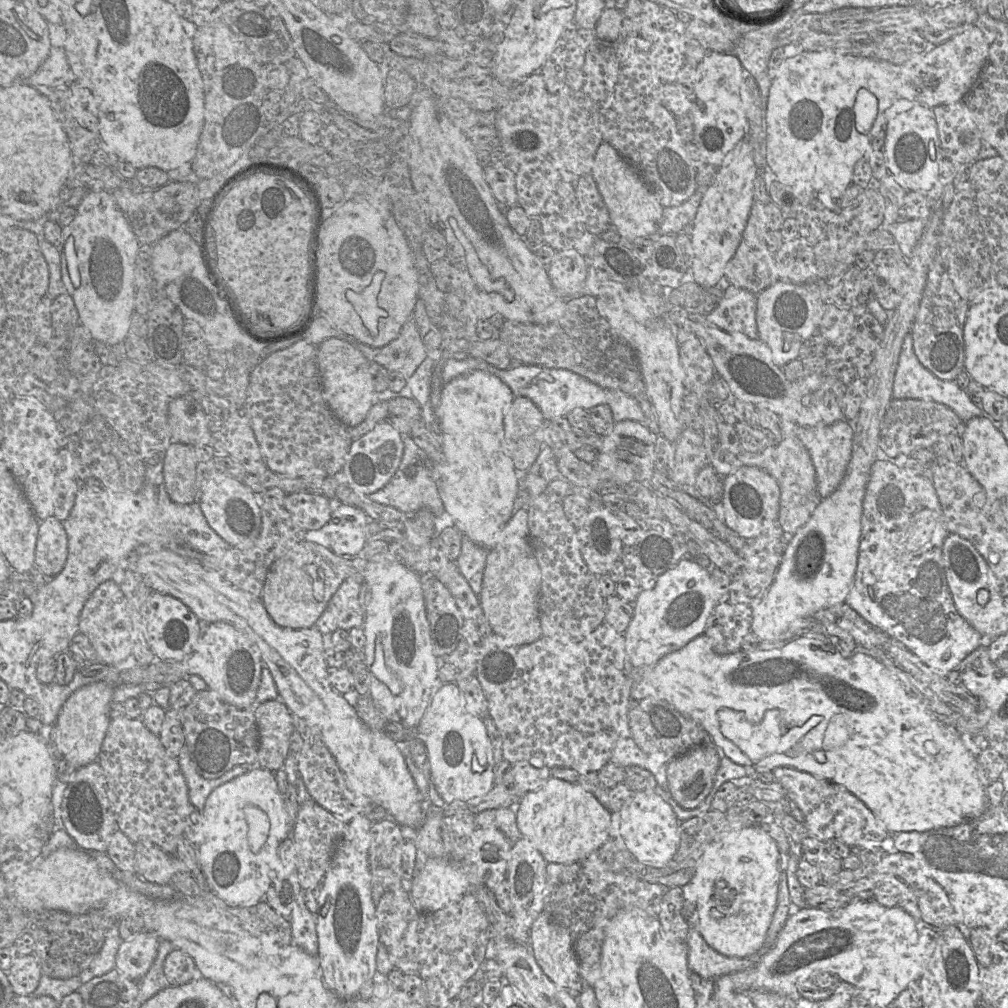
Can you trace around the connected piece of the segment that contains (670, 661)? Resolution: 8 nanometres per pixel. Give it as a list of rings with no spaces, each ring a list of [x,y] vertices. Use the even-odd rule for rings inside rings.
[[[703,633],[683,648],[664,656],[655,665],[643,669],[631,669],[631,672],[635,681],[651,684],[659,696],[673,705],[677,711],[701,725],[709,734],[712,744],[723,756],[734,763],[752,767],[760,773],[773,771],[778,767],[794,768],[841,786],[862,801],[889,833],[924,832],[936,828],[953,827],[966,820],[979,817],[987,807],[985,789],[977,777],[976,757],[966,749],[960,740],[960,733],[951,724],[938,721],[915,704],[892,672],[878,659],[859,652],[849,657],[843,656],[838,640],[839,638],[830,635],[806,634],[786,642],[781,648],[740,650],[732,654],[720,655],[713,650],[710,639]],[[834,715],[842,715],[847,719],[847,740],[837,748],[826,750],[823,746],[824,734],[829,720]]]

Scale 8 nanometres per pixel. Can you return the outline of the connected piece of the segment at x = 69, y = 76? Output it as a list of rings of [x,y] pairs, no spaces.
[[[51,47],[50,53],[42,66],[26,81],[44,96],[51,89],[69,86],[76,80],[68,63],[64,48]]]

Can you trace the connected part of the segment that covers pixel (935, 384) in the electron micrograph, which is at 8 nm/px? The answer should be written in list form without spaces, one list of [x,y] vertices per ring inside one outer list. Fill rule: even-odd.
[[[909,333],[903,342],[893,384],[892,398],[922,399],[944,404],[951,408],[964,422],[975,417],[988,417],[980,406],[972,402],[966,390],[962,390],[956,381],[941,380],[927,370],[914,351],[913,336]]]

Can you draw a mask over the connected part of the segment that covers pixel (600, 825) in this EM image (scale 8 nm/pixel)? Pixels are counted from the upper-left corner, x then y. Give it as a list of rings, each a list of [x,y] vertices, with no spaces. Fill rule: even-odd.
[[[555,777],[539,789],[524,794],[515,806],[517,826],[548,863],[567,864],[586,858],[609,837],[611,811],[579,783]]]

